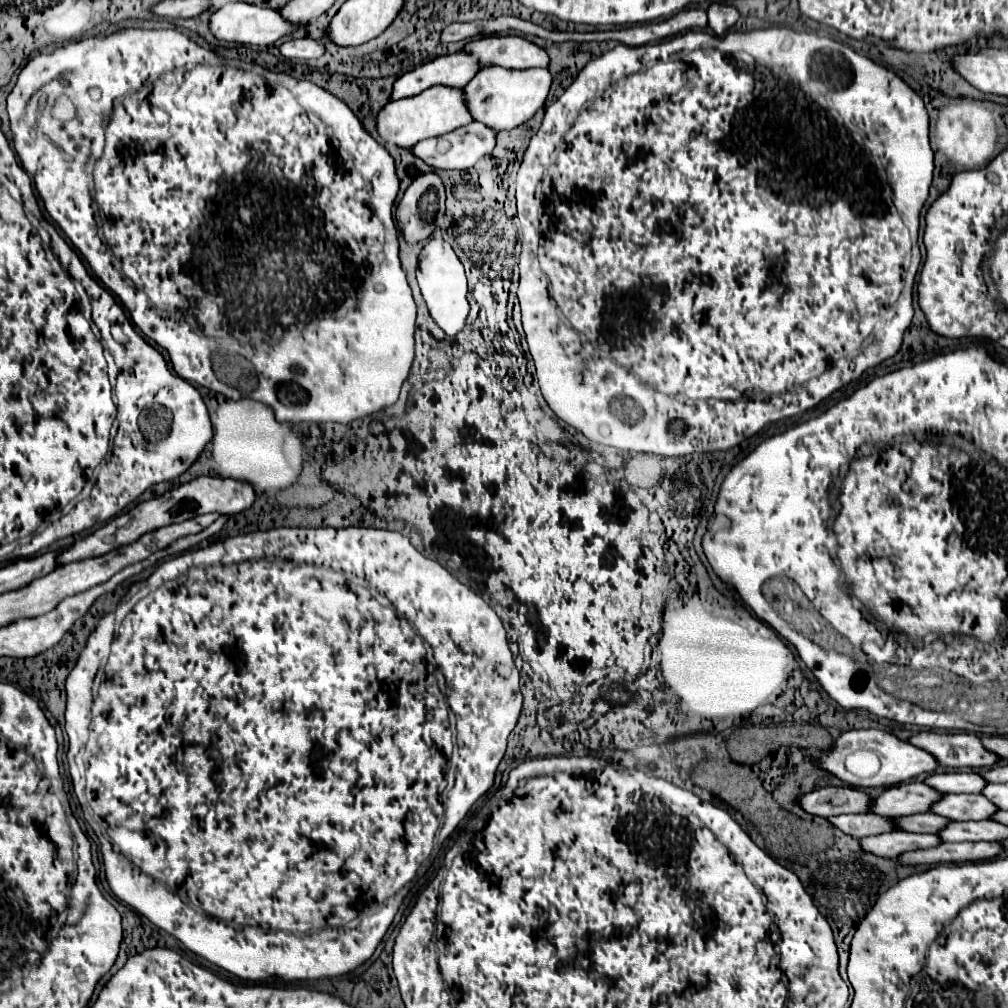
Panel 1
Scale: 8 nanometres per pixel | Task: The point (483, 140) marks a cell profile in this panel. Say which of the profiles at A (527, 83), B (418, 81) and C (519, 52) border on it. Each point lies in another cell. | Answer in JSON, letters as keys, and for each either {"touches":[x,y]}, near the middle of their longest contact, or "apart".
{"A":{"touches":[485,124]},"B":"apart","C":"apart"}

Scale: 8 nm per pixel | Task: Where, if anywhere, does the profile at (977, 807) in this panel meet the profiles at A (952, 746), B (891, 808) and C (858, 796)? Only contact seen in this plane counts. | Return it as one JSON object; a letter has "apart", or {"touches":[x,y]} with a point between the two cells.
{"A":"apart","B":{"touches":[937,802]},"C":"apart"}

